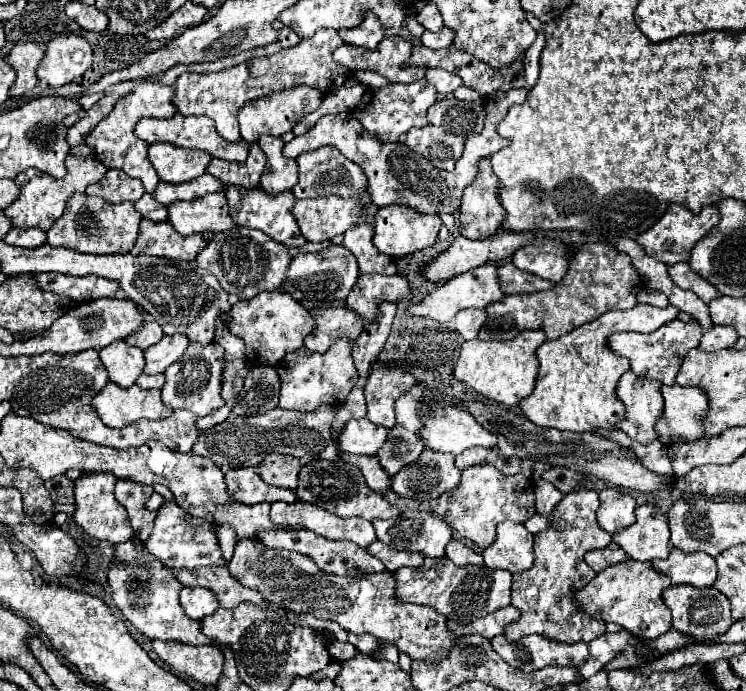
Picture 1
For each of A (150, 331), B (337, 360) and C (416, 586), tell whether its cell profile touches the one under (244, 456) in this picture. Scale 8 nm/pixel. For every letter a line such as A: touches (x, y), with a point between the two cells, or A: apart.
A: apart
B: touches (306, 411)
C: apart

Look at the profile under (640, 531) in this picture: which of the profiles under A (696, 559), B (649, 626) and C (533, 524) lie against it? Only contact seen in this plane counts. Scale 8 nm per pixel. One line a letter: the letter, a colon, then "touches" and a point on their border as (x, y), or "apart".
A: touches (663, 558)
B: touches (639, 560)
C: apart

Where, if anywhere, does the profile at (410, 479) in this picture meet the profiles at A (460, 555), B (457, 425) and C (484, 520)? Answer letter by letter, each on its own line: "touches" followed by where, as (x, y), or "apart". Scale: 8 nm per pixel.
A: apart
B: touches (439, 451)
C: touches (449, 490)

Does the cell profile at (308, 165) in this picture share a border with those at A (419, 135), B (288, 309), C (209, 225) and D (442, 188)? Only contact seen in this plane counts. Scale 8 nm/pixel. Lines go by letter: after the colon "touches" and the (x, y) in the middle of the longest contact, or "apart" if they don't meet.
A: apart
B: apart
C: apart
D: touches (348, 160)

